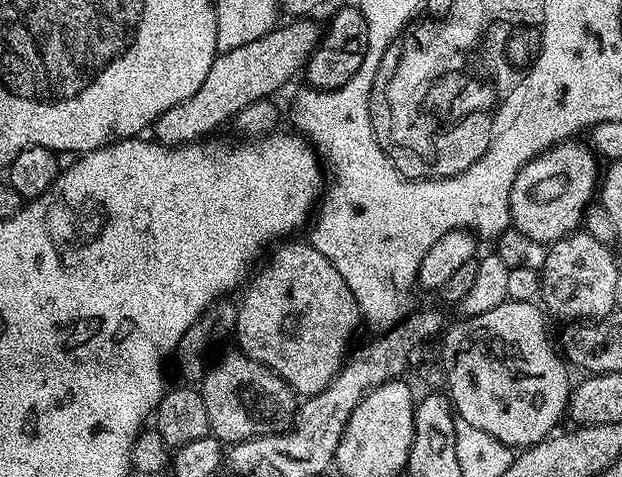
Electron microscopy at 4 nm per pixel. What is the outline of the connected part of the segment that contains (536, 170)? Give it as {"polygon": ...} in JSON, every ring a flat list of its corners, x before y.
{"polygon":[[565,139,549,146,533,161,526,162,510,191,512,225,530,239,551,243,581,228,582,218,598,193,598,157,580,139]]}

